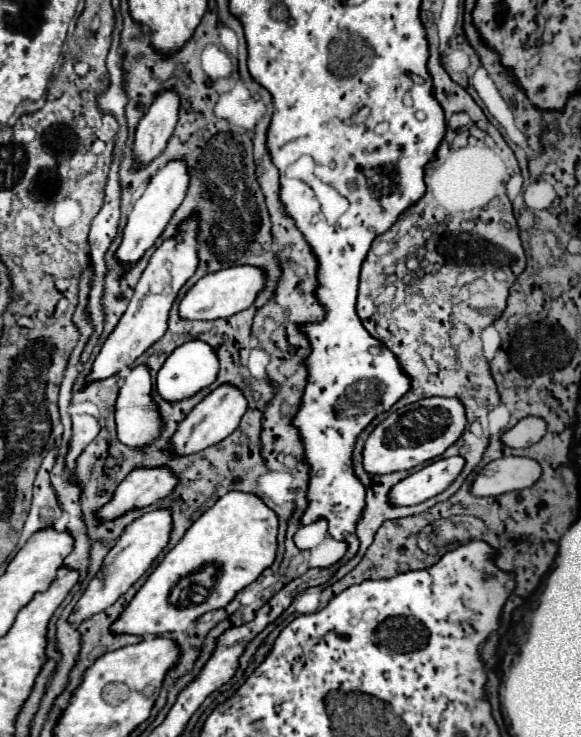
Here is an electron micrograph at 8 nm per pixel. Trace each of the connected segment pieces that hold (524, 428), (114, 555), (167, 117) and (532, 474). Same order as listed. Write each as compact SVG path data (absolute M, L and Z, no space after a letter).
M524 418L500 436L500 442L508 448L528 448L546 434L546 422L542 418Z
M154 510L154 512L142 514L138 520L128 524L124 528L124 532L120 534L120 538L108 550L98 574L88 582L84 594L80 596L78 604L74 606L74 610L68 618L68 622L70 624L80 624L80 622L92 618L94 614L102 612L104 608L112 606L152 566L156 556L168 544L170 530L172 530L172 518L168 516L168 510Z
M164 92L154 100L146 116L140 120L132 148L134 168L146 168L164 152L178 120L178 104L180 100L176 92Z
M500 458L490 464L486 464L478 476L474 478L470 492L472 496L486 498L486 496L498 496L512 490L524 490L532 486L540 478L542 470L540 464L532 458Z

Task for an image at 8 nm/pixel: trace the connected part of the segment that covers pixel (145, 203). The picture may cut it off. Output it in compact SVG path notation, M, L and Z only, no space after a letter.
M182 160L168 162L146 184L144 194L138 198L134 210L128 216L128 222L126 222L126 226L122 230L122 242L120 242L120 246L118 246L116 254L114 254L124 272L132 270L142 260L142 256L156 244L156 240L162 236L164 228L168 226L172 214L180 206L180 200L184 200L186 190L188 190L188 168L186 168L186 164Z

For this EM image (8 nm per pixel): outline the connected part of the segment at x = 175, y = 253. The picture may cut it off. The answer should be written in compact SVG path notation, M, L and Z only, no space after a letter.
M184 222L184 228L178 236L172 240L162 242L162 246L152 254L148 268L144 270L142 278L136 284L134 296L128 304L128 310L122 314L116 328L110 332L106 342L102 344L102 350L98 352L90 374L86 376L86 384L110 378L118 374L122 368L128 368L140 358L156 340L160 340L168 328L168 312L172 308L172 302L176 300L180 288L186 284L186 280L196 272L198 256L196 256L196 222Z

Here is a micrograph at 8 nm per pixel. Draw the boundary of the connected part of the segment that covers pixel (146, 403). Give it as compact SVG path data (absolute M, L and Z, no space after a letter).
M138 366L134 370L130 370L124 386L120 388L118 400L116 400L116 426L118 426L118 438L122 444L132 446L132 448L142 448L146 444L150 444L162 428L160 422L160 414L156 412L156 404L152 402L152 382L150 382L150 374L146 366Z

